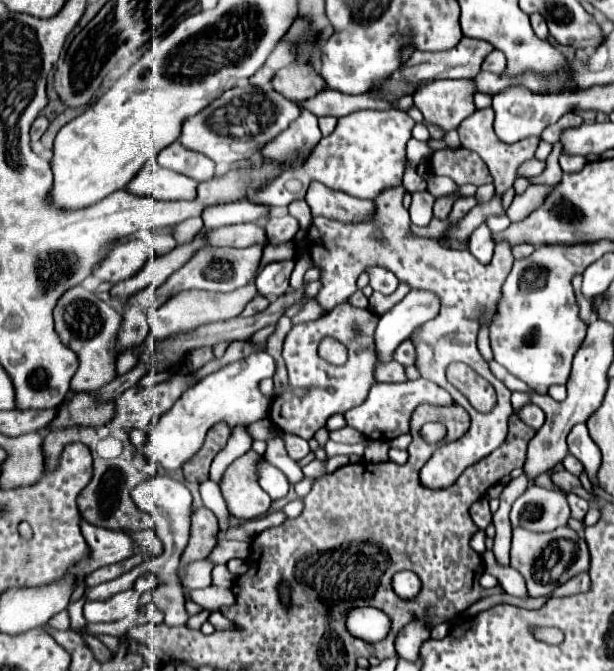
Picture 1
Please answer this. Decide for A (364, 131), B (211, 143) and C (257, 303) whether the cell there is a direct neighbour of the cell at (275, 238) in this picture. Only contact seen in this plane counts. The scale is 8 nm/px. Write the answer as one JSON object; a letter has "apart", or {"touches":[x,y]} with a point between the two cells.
{"A":{"touches":[279,205]},"B":"apart","C":"apart"}

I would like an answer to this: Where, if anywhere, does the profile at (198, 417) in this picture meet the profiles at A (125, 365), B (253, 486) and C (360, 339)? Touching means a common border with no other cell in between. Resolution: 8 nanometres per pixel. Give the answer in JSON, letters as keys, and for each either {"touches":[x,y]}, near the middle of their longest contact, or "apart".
{"A":"apart","B":"apart","C":{"touches":[269,407]}}

